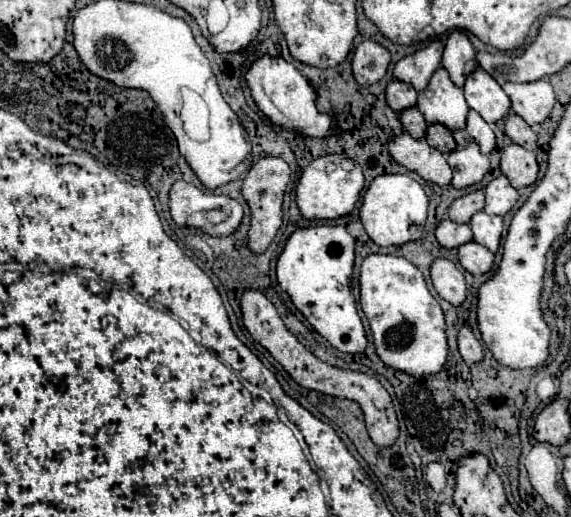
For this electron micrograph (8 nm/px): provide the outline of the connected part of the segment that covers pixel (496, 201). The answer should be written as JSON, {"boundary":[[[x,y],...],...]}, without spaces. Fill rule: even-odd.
{"boundary":[[[498,176],[494,178],[486,188],[486,206],[484,212],[488,214],[500,214],[504,216],[506,212],[510,212],[518,200],[518,192],[516,188],[510,186],[506,176]]]}

